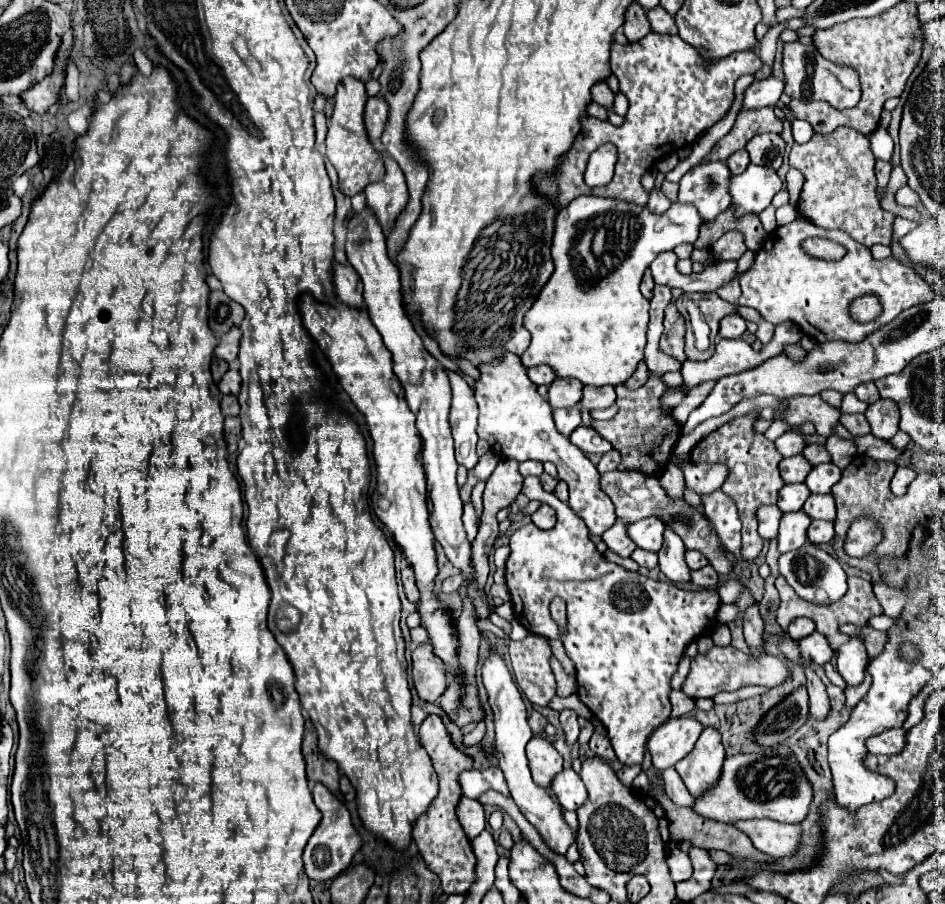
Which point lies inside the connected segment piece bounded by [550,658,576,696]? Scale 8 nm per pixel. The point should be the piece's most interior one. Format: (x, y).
(566, 686)

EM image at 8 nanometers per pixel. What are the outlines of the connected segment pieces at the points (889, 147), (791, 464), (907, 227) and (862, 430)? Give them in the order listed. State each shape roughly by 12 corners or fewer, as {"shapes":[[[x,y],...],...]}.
{"shapes":[[[878,128],[870,138],[876,160],[892,160],[894,142],[886,128]],[[798,454],[780,462],[786,484],[804,482],[812,466]],[[896,216],[892,230],[896,238],[916,228],[916,222]],[[842,414],[842,426],[852,436],[870,434],[864,414]]]}

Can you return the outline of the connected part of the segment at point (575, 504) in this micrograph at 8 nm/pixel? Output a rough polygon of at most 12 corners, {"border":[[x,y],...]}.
{"border":[[512,352],[480,364],[478,436],[518,462],[554,462],[592,534],[616,522],[586,454]]}

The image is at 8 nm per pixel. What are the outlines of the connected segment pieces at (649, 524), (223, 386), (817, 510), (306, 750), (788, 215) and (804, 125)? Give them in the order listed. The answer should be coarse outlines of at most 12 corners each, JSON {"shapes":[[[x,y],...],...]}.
{"shapes":[[[650,516],[628,524],[638,548],[660,550],[664,524]],[[236,364],[220,380],[222,394],[238,396],[240,374]],[[810,494],[802,510],[814,520],[834,520],[832,494]],[[314,732],[304,734],[306,776],[326,784],[340,800],[338,766],[324,758]],[[796,206],[776,210],[778,226],[796,220]],[[794,120],[796,142],[808,142],[814,136],[810,122]]]}

